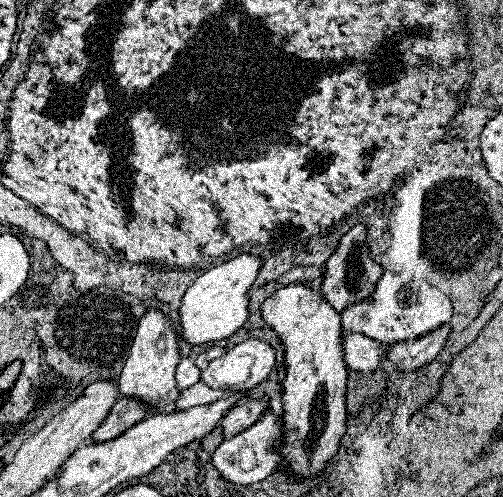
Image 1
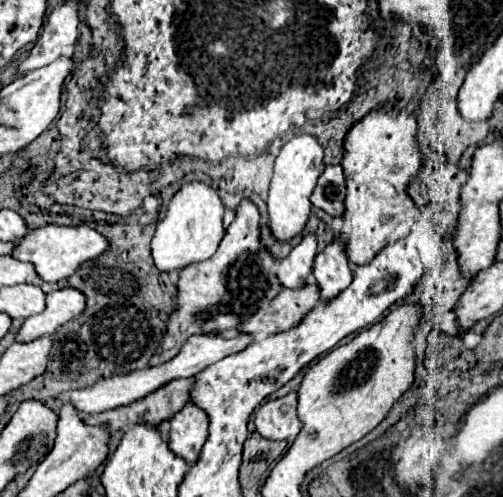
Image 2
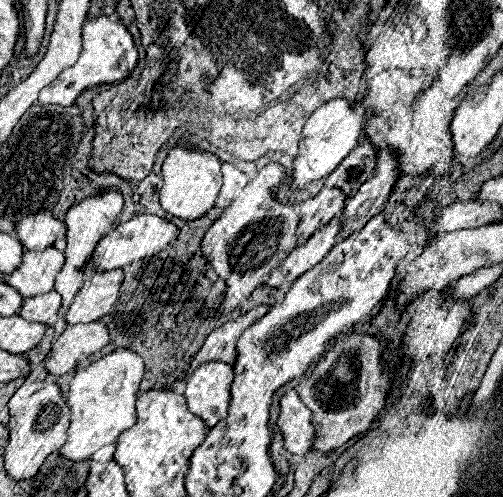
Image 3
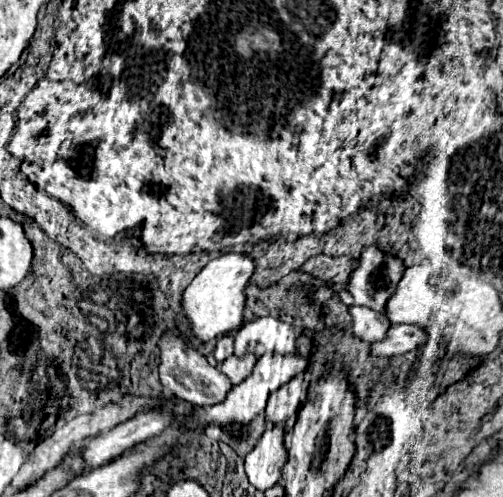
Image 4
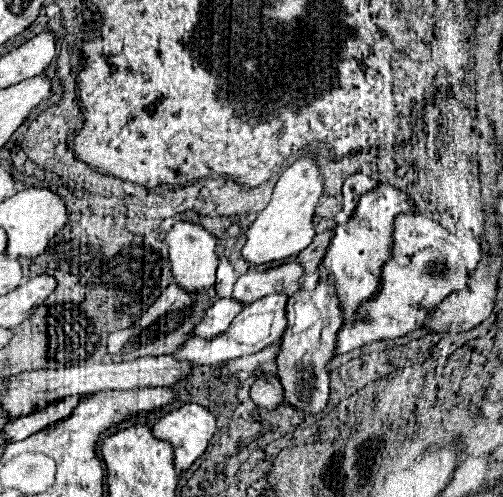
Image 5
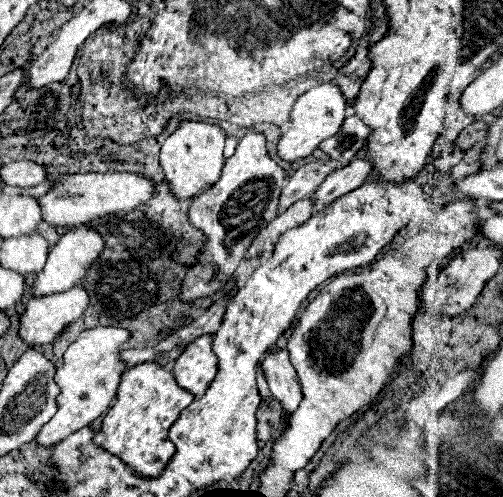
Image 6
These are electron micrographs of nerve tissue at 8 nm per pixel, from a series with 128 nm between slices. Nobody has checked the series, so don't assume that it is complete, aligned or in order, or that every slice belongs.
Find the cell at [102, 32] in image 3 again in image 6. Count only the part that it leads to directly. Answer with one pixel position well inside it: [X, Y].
[49, 65]

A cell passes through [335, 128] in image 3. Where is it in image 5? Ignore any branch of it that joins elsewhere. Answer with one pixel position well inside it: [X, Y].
[282, 229]

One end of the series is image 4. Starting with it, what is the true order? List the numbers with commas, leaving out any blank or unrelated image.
4, 1, 5, 2, 6, 3

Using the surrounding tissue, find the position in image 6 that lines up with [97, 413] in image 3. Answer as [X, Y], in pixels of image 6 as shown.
[94, 375]

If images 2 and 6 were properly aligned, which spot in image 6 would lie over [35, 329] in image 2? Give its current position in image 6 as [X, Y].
[36, 294]

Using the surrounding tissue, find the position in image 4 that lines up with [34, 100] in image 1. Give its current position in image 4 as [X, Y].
[60, 81]

